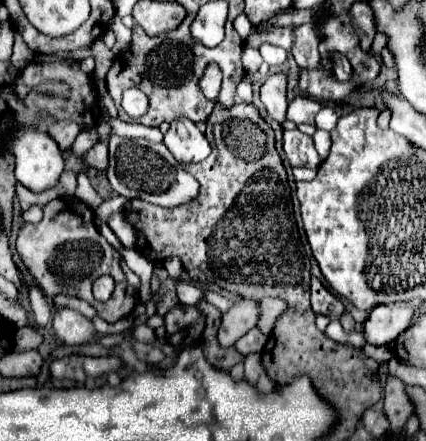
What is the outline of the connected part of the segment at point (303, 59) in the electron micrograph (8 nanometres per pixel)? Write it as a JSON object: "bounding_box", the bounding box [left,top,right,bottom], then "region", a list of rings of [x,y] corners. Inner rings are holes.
{"bounding_box":[291,23,319,67],"region":[[[313,23],[297,27],[291,53],[299,67],[313,67],[319,61],[317,45],[319,45],[319,35],[317,35],[317,29]]]}

